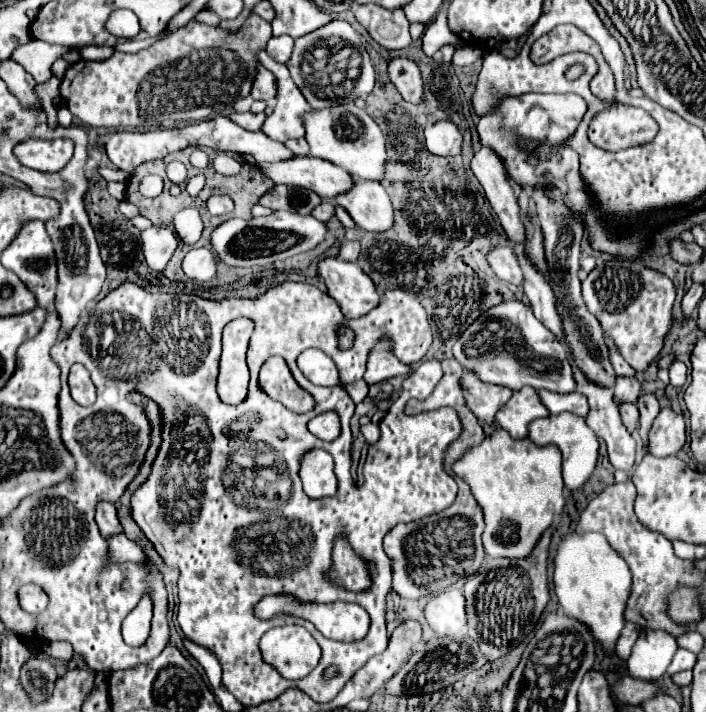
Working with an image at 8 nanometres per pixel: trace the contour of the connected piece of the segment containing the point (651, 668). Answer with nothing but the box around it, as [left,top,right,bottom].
[626,630,678,681]

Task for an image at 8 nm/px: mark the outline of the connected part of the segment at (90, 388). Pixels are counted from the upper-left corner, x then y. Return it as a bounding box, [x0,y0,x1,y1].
[68,364,96,406]

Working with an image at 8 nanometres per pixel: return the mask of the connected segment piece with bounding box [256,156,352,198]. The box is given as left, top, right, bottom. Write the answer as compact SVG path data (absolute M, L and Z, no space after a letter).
M292 158L270 164L256 164L264 176L268 176L274 184L302 186L316 192L322 198L334 198L344 192L348 184L352 184L350 176L344 168L338 168L320 158Z

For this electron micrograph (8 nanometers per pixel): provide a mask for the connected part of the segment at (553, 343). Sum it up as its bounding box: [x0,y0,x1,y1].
[452,300,576,394]

